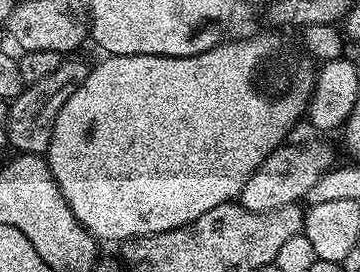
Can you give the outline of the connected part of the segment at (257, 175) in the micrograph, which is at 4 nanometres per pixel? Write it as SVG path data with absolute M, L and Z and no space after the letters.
M307 141L304 145L284 143L274 149L267 158L249 175L245 187L239 192L238 204L253 213L261 211L277 211L277 207L285 207L303 201L305 191L321 179L328 169L332 168L331 149L319 141Z

